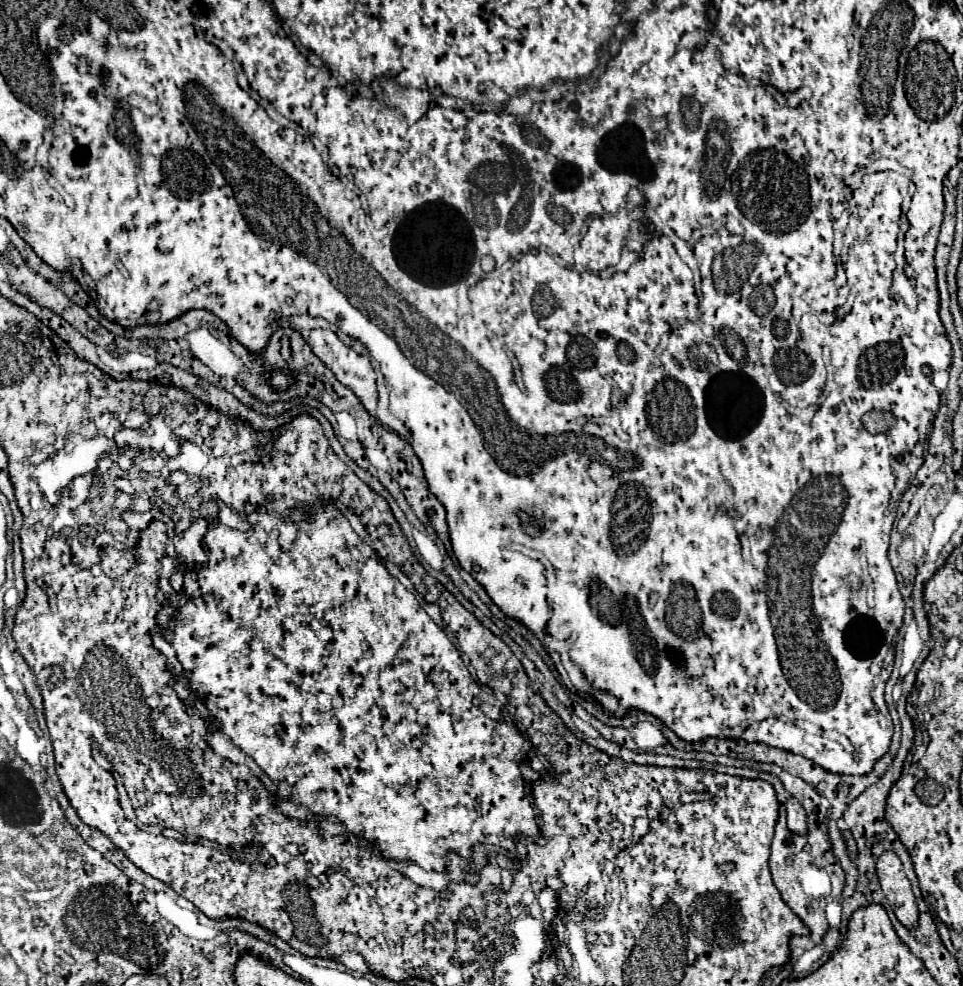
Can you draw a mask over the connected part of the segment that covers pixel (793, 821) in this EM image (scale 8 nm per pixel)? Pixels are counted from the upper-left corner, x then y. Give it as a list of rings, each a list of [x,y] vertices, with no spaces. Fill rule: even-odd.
[[[787,799],[785,809],[787,809],[787,827],[793,833],[805,833],[807,831],[807,813],[801,807],[801,803],[797,803],[795,799]]]

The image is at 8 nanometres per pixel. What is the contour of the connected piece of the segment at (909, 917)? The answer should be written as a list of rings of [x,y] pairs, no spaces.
[[[885,851],[877,859],[877,875],[881,879],[881,889],[889,901],[895,917],[905,927],[915,927],[919,911],[917,911],[917,903],[911,893],[909,879],[903,873],[899,857],[891,851]]]

